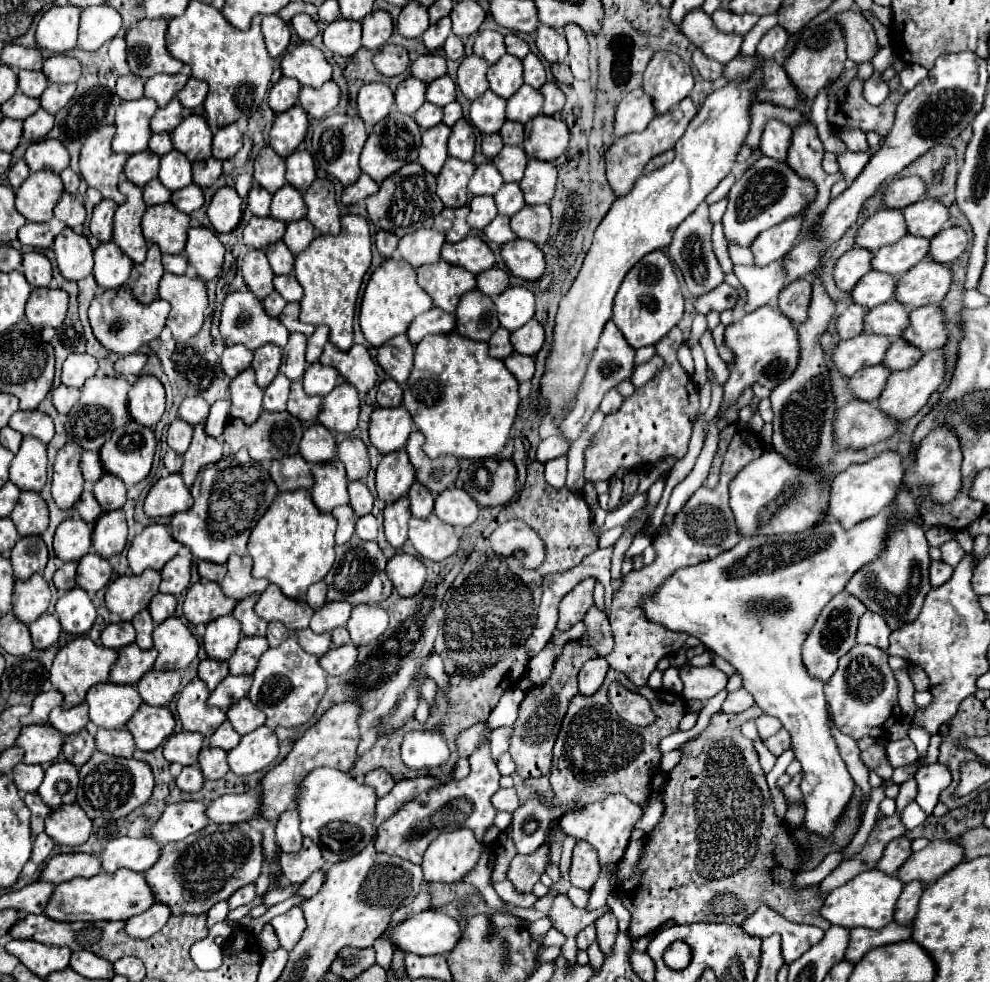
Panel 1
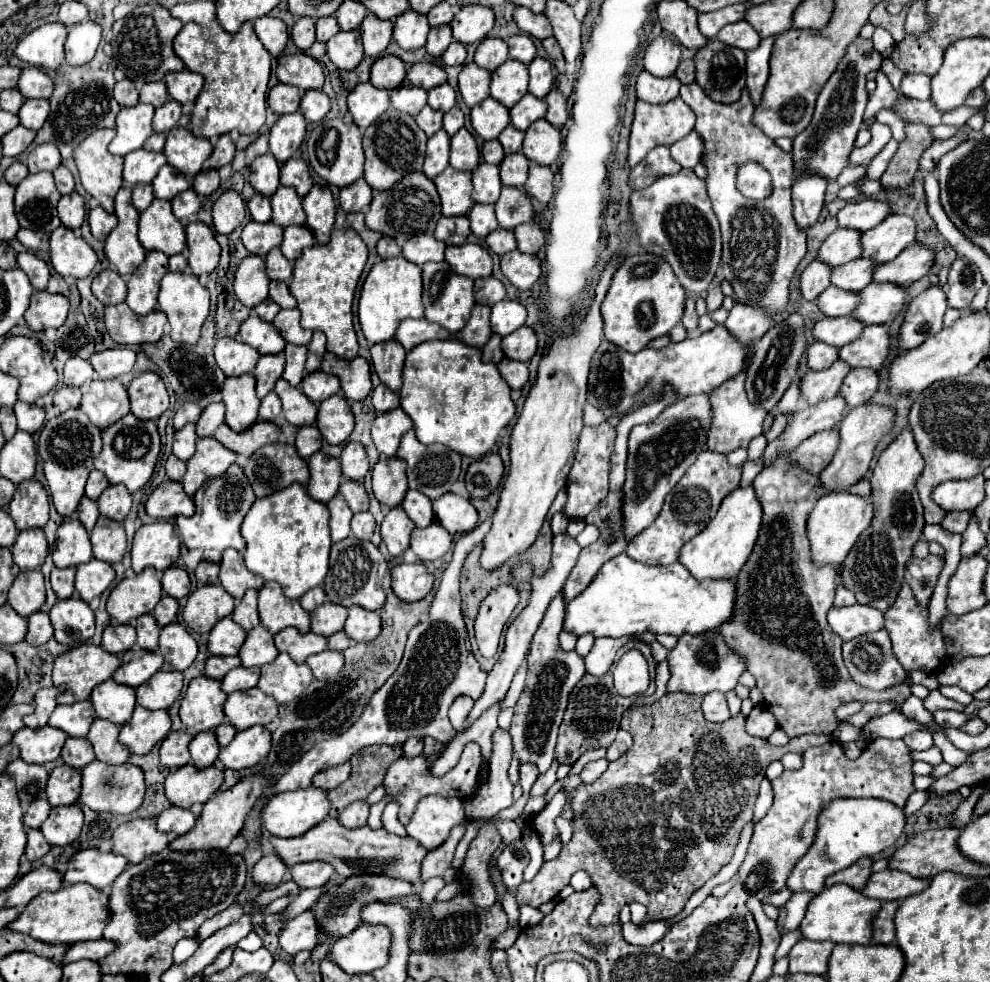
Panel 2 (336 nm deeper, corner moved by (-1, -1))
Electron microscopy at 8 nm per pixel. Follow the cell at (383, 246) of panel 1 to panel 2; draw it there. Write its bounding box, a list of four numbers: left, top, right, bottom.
[378,237,400,259]

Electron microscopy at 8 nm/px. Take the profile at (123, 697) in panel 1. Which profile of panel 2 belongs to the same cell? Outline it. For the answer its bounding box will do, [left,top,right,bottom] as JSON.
[90,679,136,725]

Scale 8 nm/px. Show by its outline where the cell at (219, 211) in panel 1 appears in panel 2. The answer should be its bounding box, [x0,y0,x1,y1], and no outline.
[212,191,244,235]

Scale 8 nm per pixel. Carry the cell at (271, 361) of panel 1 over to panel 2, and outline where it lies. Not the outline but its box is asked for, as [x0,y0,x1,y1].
[254,355,284,399]

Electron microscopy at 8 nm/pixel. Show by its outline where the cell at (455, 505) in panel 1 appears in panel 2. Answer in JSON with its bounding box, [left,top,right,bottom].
[434,493,478,535]

